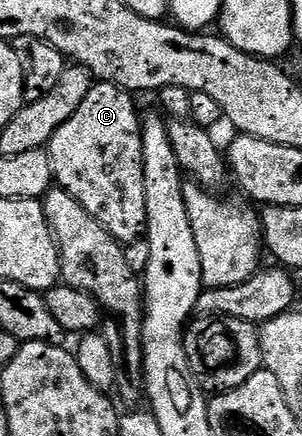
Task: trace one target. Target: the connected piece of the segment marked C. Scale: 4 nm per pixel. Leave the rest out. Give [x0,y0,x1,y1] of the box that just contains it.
[46,81,147,247]

